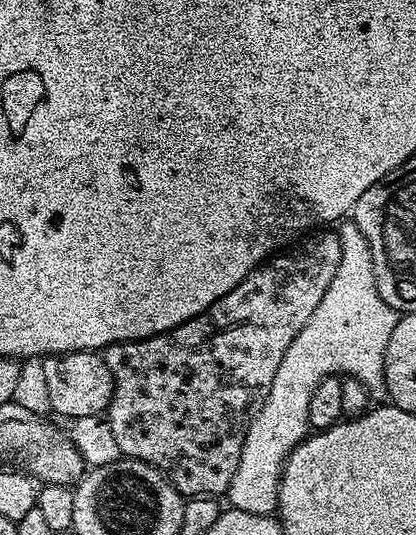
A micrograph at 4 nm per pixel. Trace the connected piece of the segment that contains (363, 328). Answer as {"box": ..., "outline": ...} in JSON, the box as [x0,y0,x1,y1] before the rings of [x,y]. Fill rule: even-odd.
{"box":[227,223,399,515],"outline":[[[352,223],[345,224],[339,229],[341,258],[335,271],[335,279],[331,279],[331,287],[327,287],[323,303],[315,307],[315,315],[311,315],[307,327],[303,327],[303,331],[295,335],[291,347],[287,347],[287,355],[283,355],[283,363],[279,363],[279,371],[275,371],[275,383],[271,383],[271,391],[265,394],[265,402],[250,420],[249,429],[245,433],[239,467],[235,467],[235,479],[231,479],[227,494],[228,504],[239,511],[251,511],[251,515],[270,515],[276,510],[285,460],[289,458],[291,450],[304,441],[310,432],[307,403],[311,403],[311,391],[319,387],[324,377],[354,377],[374,402],[381,403],[386,400],[385,352],[387,339],[391,339],[391,331],[395,331],[399,314],[385,302],[383,295],[379,295],[379,287],[375,283],[375,267],[371,263],[371,247],[363,231],[359,231],[359,227]]]}

